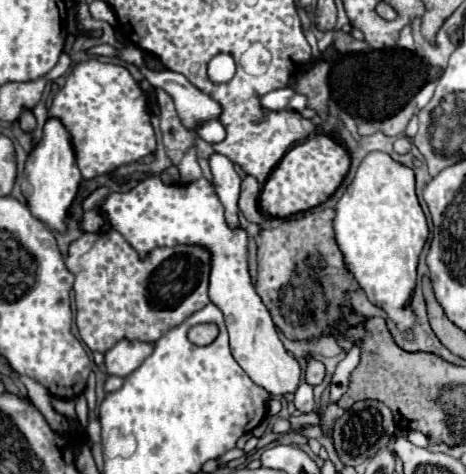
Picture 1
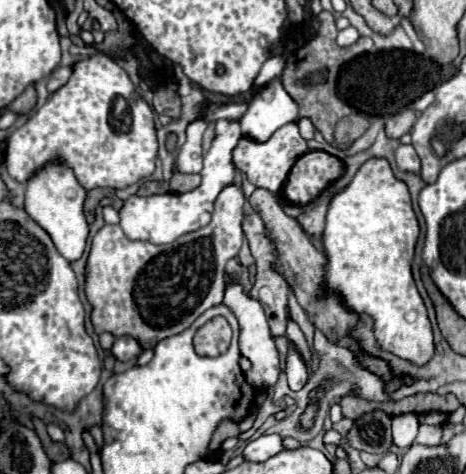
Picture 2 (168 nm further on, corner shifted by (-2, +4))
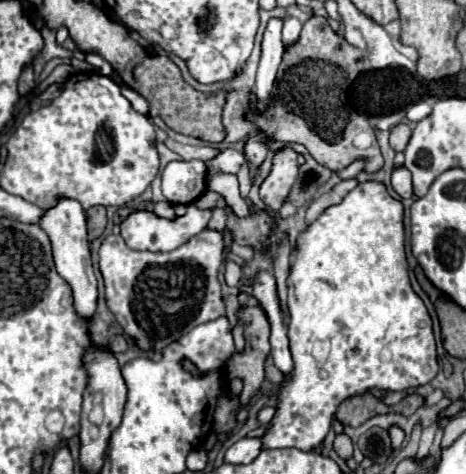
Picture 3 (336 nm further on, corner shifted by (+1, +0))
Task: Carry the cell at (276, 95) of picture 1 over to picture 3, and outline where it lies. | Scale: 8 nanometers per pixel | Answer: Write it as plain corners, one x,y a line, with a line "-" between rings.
200,160
170,162
162,172
162,194
170,204
192,204
206,192
206,166

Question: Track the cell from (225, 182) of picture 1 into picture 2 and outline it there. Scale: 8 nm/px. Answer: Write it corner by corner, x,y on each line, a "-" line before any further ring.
227,184
215,200
213,220
195,232
177,238
171,244
151,244
129,240
119,226
103,226
91,240
91,252
85,264
85,294
91,304
91,324
95,334
109,332
115,338
133,336
143,348
155,348
155,344
167,336
175,336
189,328
199,314
207,308
221,304
225,290
225,264
235,258
243,244
243,188
239,184

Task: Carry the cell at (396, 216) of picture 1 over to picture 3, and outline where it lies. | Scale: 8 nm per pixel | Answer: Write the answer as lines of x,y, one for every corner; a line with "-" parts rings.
364,182
364,184
358,184
352,192
348,192
340,204
330,206
318,220
308,224
306,230
300,232
300,236
296,238
296,258
290,266
290,276
286,280
286,284
288,284
288,316
290,316
288,338
290,338
290,352
292,352
294,368
290,374
284,376
284,380
280,384
276,414
270,420
264,436
260,438
262,448
300,448
300,450
310,452
324,442
324,438
330,430
334,412
342,400
356,396
356,394
362,394
366,390
374,390
374,388
388,390
388,392
390,390
400,392
400,390
424,386
436,376
436,372
438,372
438,360
436,358
438,356
436,356
436,344
434,344
434,334
432,334
432,320
430,320
430,314
428,314
424,302
420,300
418,294
414,294
414,290
410,286
408,262
406,262
406,252
404,252
402,216
404,216
402,202
394,200
386,192
386,186
382,182

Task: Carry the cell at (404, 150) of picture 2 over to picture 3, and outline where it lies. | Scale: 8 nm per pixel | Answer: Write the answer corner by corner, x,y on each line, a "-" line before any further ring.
404,166
392,172
392,188
400,198
412,198
412,174

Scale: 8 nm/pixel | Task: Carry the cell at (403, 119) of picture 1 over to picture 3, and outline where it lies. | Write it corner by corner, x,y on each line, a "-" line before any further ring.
398,124
396,128
390,130
390,146
396,152
402,152
406,148
410,136
412,136
412,128
408,124

